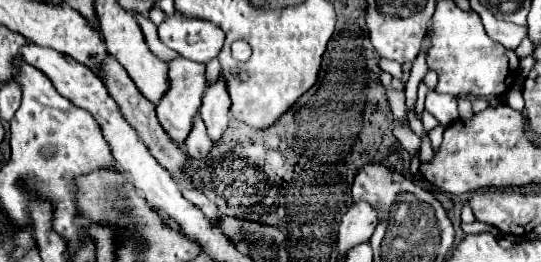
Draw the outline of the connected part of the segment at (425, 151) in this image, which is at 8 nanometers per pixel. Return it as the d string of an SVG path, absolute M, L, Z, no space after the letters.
M425 134L421 138L421 147L420 147L421 164L426 164L427 162L430 162L431 158L433 158L433 154L434 151L432 150L429 136L428 134Z

